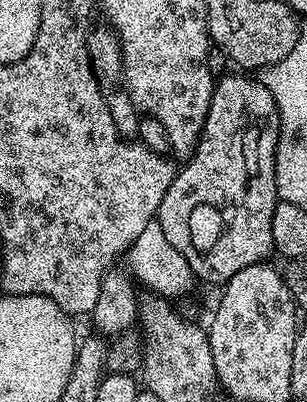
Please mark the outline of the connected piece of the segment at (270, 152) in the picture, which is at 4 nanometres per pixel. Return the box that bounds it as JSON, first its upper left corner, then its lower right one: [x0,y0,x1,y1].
[158,72,280,284]

